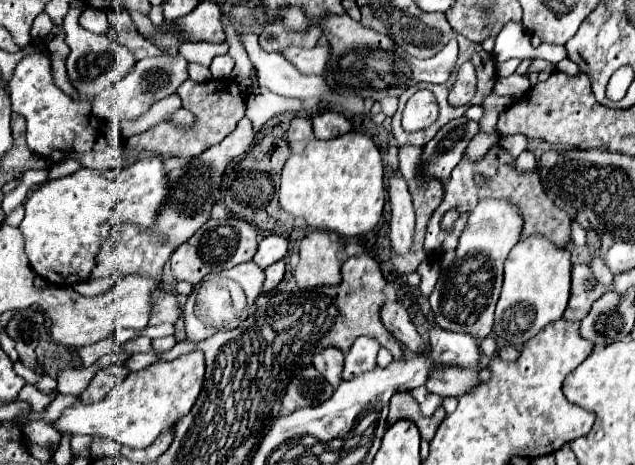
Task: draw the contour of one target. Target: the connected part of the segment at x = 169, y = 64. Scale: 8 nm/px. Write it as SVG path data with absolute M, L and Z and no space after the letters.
M161 55L161 57L145 57L135 63L135 67L117 83L113 83L109 91L109 99L113 99L119 107L125 119L137 119L143 115L153 103L161 101L163 97L177 91L177 87L189 77L187 73L189 61L183 55Z

